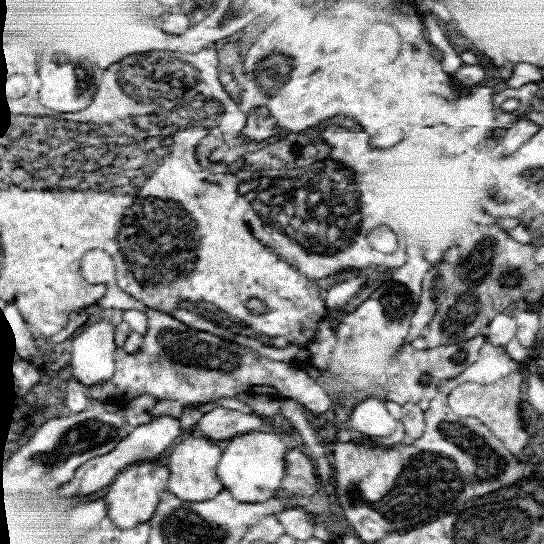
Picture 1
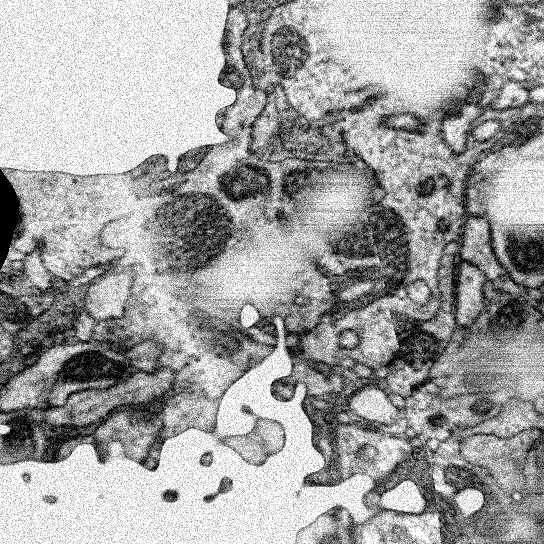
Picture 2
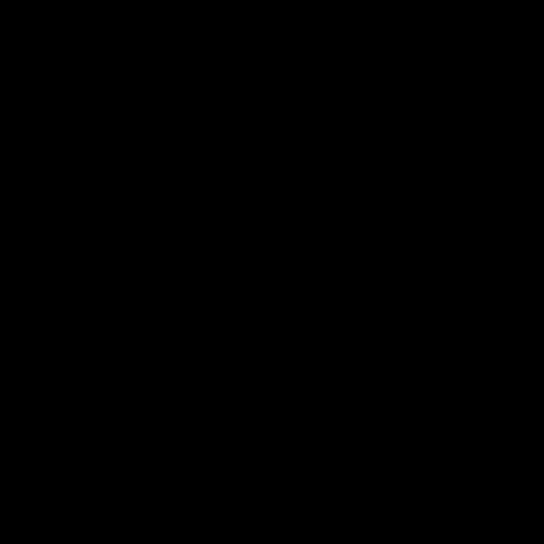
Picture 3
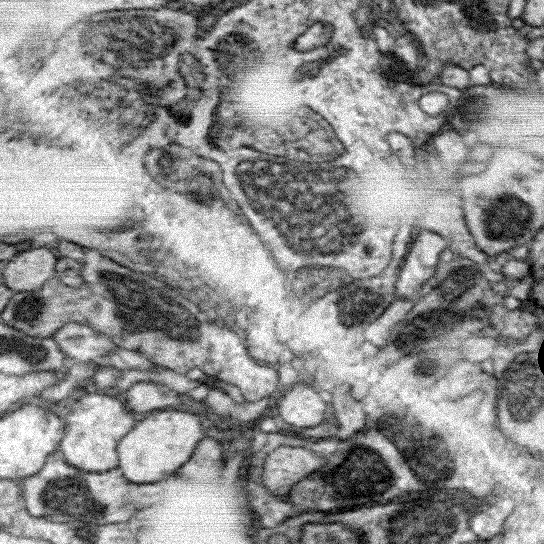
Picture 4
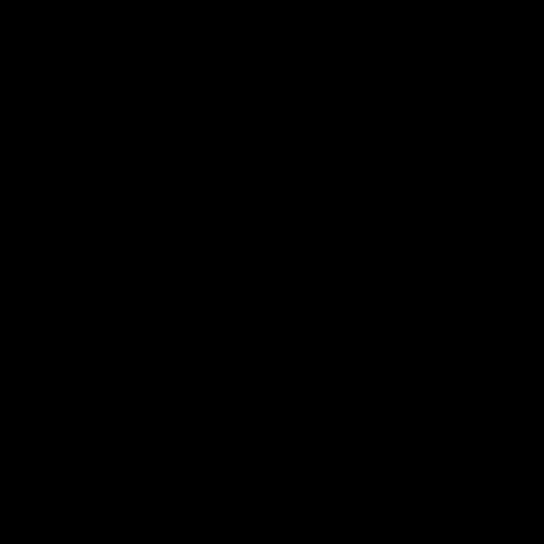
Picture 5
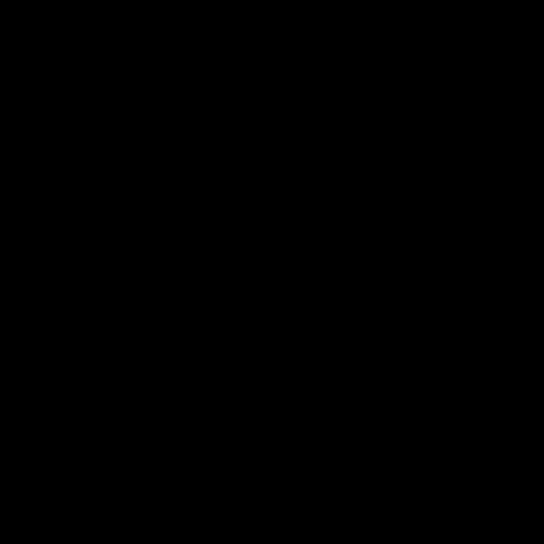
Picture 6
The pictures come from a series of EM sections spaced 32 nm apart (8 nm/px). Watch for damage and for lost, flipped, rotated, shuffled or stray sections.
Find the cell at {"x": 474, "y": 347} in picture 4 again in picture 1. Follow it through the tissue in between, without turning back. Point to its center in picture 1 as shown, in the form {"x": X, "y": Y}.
{"x": 499, "y": 331}

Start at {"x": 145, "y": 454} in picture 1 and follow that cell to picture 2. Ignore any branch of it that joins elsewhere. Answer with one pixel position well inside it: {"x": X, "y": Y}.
{"x": 82, "y": 409}

